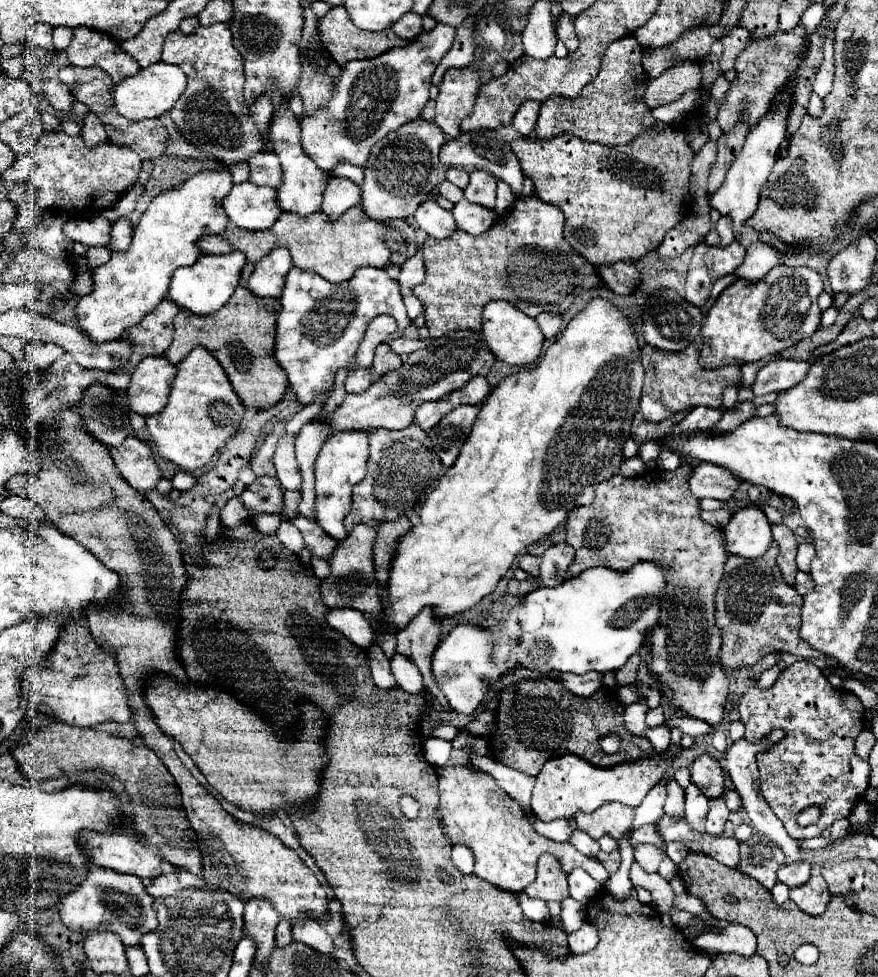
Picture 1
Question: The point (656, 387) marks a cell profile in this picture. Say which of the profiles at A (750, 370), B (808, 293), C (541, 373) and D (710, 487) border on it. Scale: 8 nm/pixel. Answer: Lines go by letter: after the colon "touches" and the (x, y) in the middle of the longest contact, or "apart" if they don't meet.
A: touches (741, 374)
B: touches (710, 368)
C: touches (644, 379)
D: apart

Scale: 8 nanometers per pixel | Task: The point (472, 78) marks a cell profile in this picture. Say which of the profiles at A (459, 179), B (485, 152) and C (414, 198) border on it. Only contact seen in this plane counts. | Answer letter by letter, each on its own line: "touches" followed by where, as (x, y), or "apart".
A: apart
B: touches (455, 137)
C: touches (440, 129)

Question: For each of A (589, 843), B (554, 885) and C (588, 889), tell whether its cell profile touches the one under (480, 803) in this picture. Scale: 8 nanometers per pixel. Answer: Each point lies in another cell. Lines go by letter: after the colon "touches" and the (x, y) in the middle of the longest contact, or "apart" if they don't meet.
A: touches (580, 850)
B: touches (536, 868)
C: touches (588, 873)

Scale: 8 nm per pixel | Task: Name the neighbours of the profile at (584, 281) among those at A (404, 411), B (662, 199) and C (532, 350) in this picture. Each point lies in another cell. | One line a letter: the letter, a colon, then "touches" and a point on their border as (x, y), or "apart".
A: touches (455, 332)
B: touches (563, 229)
C: touches (508, 303)

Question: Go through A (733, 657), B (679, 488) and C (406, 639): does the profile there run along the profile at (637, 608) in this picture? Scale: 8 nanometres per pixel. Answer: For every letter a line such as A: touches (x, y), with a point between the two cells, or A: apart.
A: apart
B: touches (627, 569)
C: touches (441, 690)

